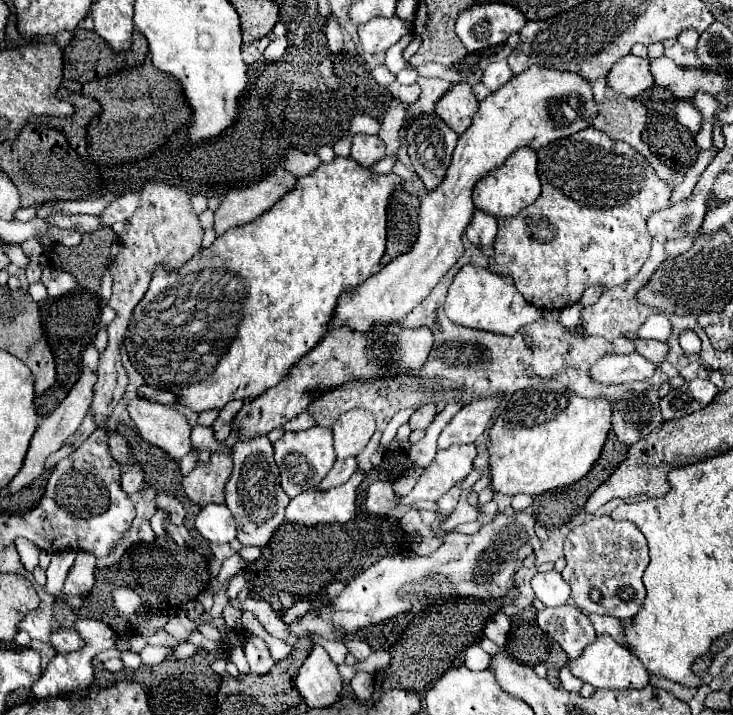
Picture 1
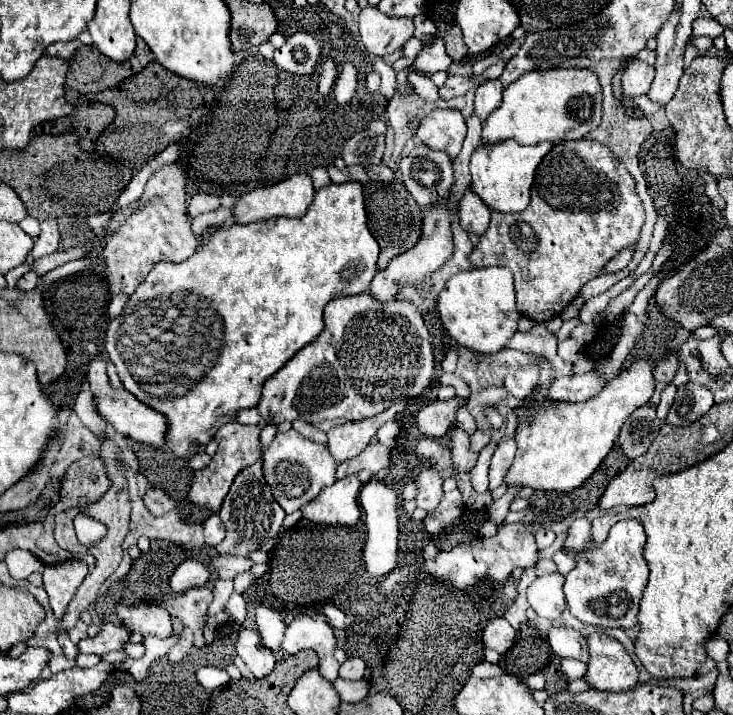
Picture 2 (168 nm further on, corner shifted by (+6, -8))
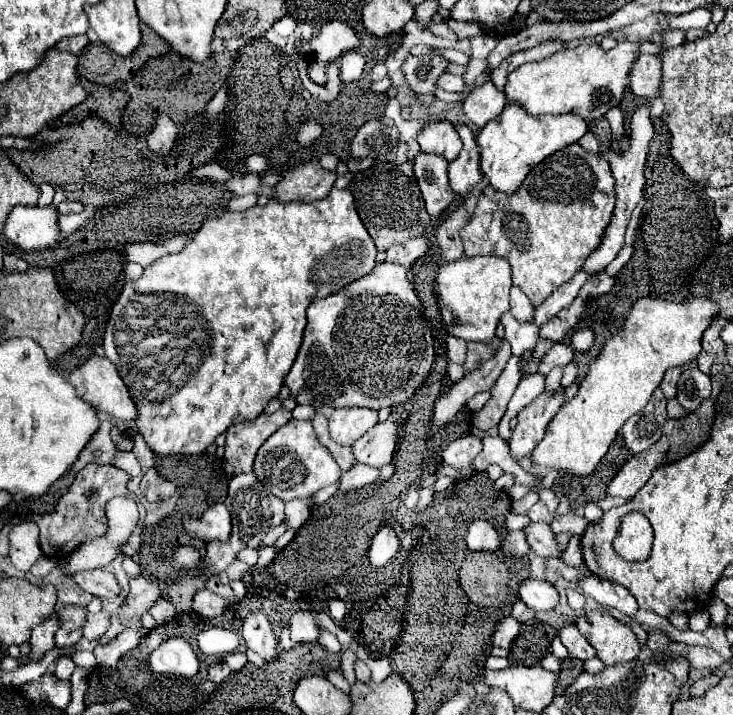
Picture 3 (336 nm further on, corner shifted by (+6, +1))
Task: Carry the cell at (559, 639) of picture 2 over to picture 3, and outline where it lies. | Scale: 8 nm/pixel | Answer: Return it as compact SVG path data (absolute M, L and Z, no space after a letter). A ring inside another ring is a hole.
M564 625L558 629L558 637L560 641L566 645L566 649L570 651L570 657L576 657L580 661L592 659L596 657L594 647L588 643L588 639L578 631L576 625Z

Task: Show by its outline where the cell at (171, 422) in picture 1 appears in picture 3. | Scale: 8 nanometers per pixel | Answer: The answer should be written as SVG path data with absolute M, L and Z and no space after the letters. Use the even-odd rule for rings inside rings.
M92 357L68 379L78 395L96 411L108 413L118 421L136 421L138 413L130 399L128 387L122 383L118 369L106 357Z

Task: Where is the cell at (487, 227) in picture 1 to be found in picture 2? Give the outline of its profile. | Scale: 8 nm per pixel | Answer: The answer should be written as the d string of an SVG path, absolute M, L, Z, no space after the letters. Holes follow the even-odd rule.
M466 186L464 196L458 200L458 218L464 230L476 232L478 236L482 236L482 232L488 228L490 208L486 208L486 204L480 200L480 196L476 196L476 192L472 192L470 186Z

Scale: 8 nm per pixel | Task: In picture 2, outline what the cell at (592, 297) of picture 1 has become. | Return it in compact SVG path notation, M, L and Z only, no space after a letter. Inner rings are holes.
M624 268L615 274L604 274L602 276L598 276L598 278L592 278L590 282L586 282L586 284L584 284L584 288L580 290L580 294L584 296L584 300L590 300L590 298L594 298L594 296L598 296L598 294L606 292L610 286L613 286L628 276L629 269Z

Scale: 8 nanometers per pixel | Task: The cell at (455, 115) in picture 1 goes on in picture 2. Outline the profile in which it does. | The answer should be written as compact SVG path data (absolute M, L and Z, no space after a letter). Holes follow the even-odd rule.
M432 110L418 126L416 138L434 148L442 150L454 160L460 154L466 136L466 122L458 110Z

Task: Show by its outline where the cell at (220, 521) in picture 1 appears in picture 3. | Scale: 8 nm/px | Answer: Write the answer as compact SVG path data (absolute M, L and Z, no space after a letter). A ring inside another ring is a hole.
M216 503L202 515L202 519L188 521L188 529L204 541L214 541L214 539L226 541L230 535L230 529L232 529L230 513L222 503Z

